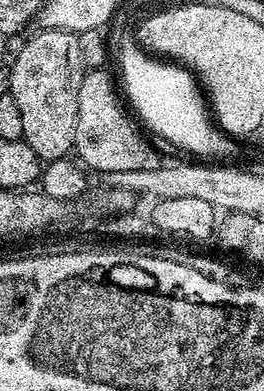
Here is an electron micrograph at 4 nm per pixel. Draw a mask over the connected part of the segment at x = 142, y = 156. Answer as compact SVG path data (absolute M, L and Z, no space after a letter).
M106 70L87 71L80 85L79 112L76 114L76 134L73 146L77 159L91 173L99 172L99 174L120 170L161 168L164 163L163 157L158 157L157 150L142 137L143 129L124 107L124 100L116 87L115 77L113 80L107 72Z

